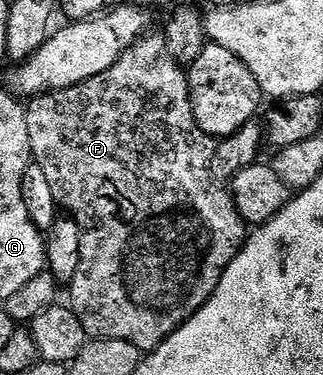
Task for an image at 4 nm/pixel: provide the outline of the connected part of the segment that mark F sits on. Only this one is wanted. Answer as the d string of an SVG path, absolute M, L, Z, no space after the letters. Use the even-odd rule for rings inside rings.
M147 33L131 44L120 56L120 60L116 60L116 64L108 68L108 72L100 72L100 76L84 80L72 88L51 90L48 94L31 97L26 106L28 140L33 161L40 168L44 168L45 174L48 175L52 196L56 196L59 207L73 218L74 223L82 230L80 268L68 283L68 305L91 339L124 340L143 352L156 349L214 295L220 284L220 276L224 276L228 264L232 264L234 257L241 252L248 237L248 223L242 219L236 208L234 198L230 194L230 183L242 171L243 166L253 166L259 161L258 153L261 152L262 146L264 147L264 131L257 121L244 124L240 132L227 138L211 138L199 128L190 103L190 79L187 71L170 55L165 37L161 33L154 33Z

